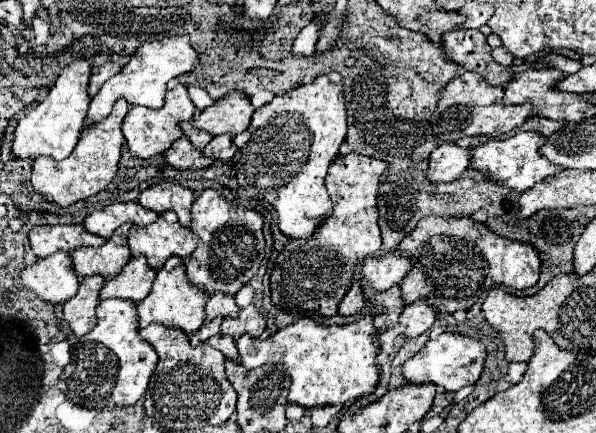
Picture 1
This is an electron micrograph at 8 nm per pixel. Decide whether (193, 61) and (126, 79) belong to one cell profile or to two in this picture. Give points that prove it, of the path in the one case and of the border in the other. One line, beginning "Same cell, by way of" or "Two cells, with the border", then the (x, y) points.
Same cell, by way of (158, 75)

